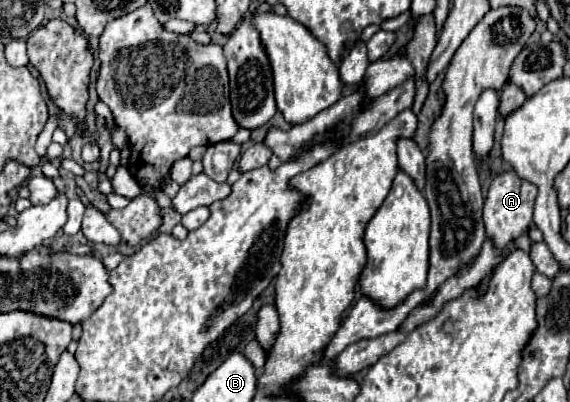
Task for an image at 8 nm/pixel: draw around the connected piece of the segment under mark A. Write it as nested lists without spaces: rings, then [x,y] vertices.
[[[506,171],[492,181],[484,203],[484,227],[486,239],[494,239],[494,247],[498,247],[498,251],[502,251],[514,237],[522,235],[532,225],[532,207],[536,193],[538,189],[534,187],[534,183],[520,179],[514,171]]]

